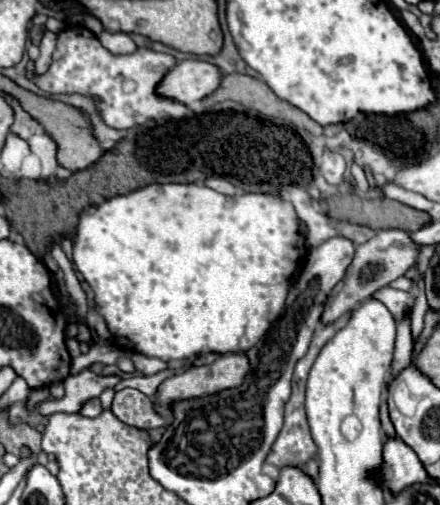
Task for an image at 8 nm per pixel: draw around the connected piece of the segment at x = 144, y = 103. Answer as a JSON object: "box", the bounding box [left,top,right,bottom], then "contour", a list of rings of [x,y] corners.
{"box":[27,26,191,130],"contour":[[[71,26],[57,34],[57,48],[53,52],[53,64],[45,76],[33,76],[33,62],[27,64],[29,78],[49,94],[93,94],[99,98],[97,108],[101,110],[107,126],[125,130],[147,120],[165,120],[165,118],[185,118],[191,110],[167,98],[155,96],[155,86],[163,78],[163,74],[177,60],[169,54],[159,54],[147,48],[139,48],[127,56],[111,54],[97,36],[85,26]]]}

